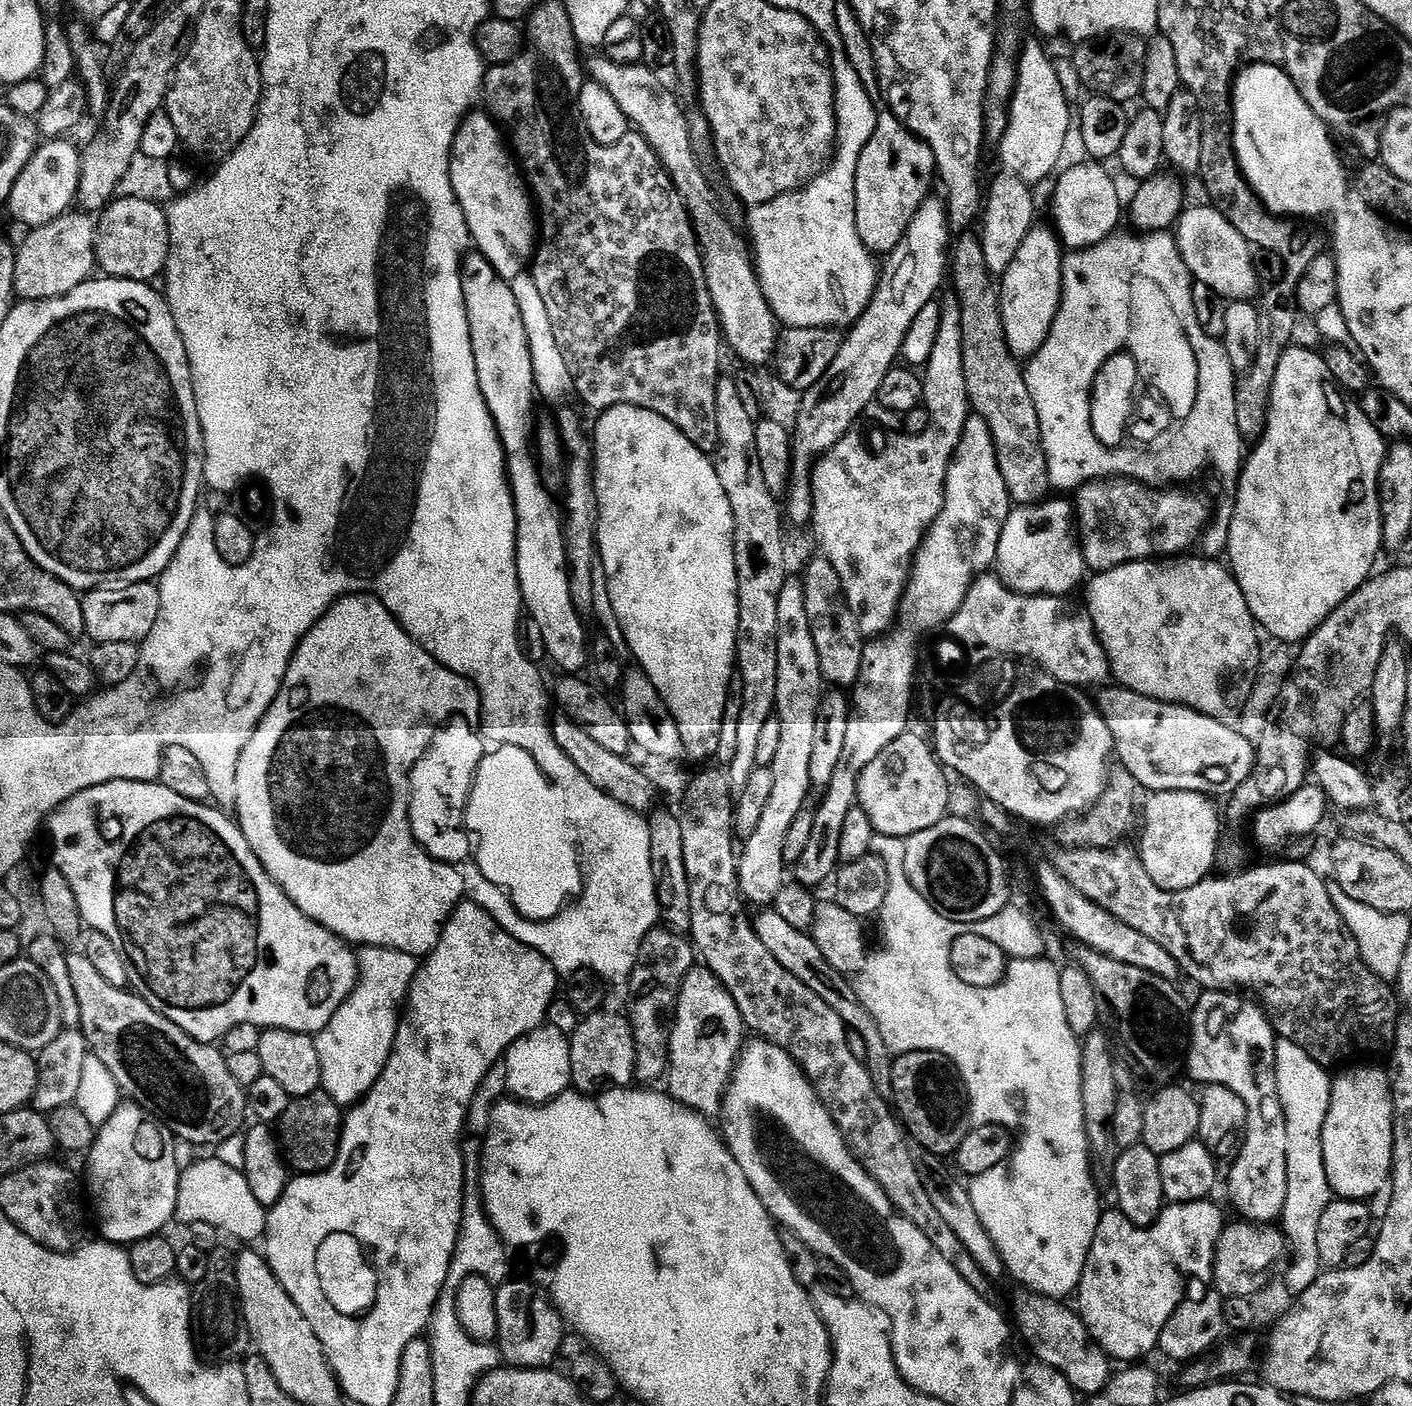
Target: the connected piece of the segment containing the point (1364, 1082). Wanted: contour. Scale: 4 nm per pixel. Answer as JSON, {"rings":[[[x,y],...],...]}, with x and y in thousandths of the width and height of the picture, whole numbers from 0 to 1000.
{"rings":[[[958,760],[944,767],[942,789],[939,801],[936,801],[936,824],[939,826],[939,838],[948,853],[969,855],[971,851],[984,844],[988,794],[986,769],[981,760]]]}

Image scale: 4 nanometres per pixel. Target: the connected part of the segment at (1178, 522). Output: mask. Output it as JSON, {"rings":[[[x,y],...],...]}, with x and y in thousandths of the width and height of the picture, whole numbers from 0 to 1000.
{"rings":[[[777,340],[771,342],[770,344],[765,345],[763,349],[761,351],[761,355],[761,370],[763,373],[763,383],[765,385],[765,390],[768,395],[768,402],[774,408],[783,407],[787,404],[791,404],[795,401],[800,401],[804,398],[815,398],[817,397],[826,397],[829,395],[835,395],[841,393],[841,390],[850,381],[850,378],[853,376],[853,372],[856,370],[856,361],[853,359],[853,356],[850,353],[846,353],[844,350],[838,350],[836,347],[819,347],[822,346],[814,346],[812,344],[808,343],[804,340]]]}

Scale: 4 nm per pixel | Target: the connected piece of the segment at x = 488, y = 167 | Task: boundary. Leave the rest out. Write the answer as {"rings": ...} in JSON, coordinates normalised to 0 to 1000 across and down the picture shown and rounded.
{"rings":[[[337,79],[329,82],[319,97],[317,126],[331,159],[331,167],[336,179],[344,183],[355,198],[361,201],[372,196],[375,190],[381,154],[377,151],[378,142],[375,134],[352,86],[345,79]]]}

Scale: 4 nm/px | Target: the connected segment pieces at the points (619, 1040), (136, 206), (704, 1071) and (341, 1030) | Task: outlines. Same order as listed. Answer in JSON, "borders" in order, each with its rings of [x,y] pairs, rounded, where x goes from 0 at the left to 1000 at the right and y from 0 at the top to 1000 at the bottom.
{"borders":[[[[422,720],[416,723],[404,737],[408,743],[404,745],[405,756],[405,769],[410,776],[422,778],[432,774],[444,774],[450,765],[450,742],[448,735],[448,729],[444,728],[439,723],[430,723]]],[[[91,139],[89,142],[85,142],[80,142],[70,151],[65,169],[67,190],[70,193],[72,191],[74,197],[81,199],[110,200],[112,195],[112,181],[115,181],[115,169],[118,165],[117,149],[104,141],[98,142],[96,139]]],[[[491,687],[486,693],[477,715],[477,725],[475,728],[473,750],[475,765],[485,765],[490,772],[477,777],[482,785],[496,792],[501,788],[509,789],[511,780],[509,776],[501,780],[496,774],[505,771],[508,775],[515,774],[521,752],[528,739],[528,729],[520,710],[511,701],[510,696],[500,687]]],[[[293,681],[278,682],[280,683],[269,683],[263,685],[262,694],[256,693],[253,696],[251,703],[246,708],[245,713],[242,714],[234,727],[222,738],[223,747],[225,749],[226,775],[232,776],[234,782],[242,788],[250,787],[261,779],[261,775],[265,773],[272,762],[275,753],[276,745],[280,740],[284,717],[281,716],[280,711],[275,711],[275,710],[284,710],[287,712],[288,703],[292,698],[292,690],[296,683]]]]}

